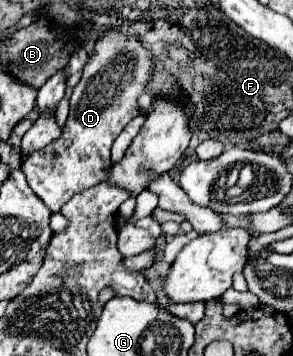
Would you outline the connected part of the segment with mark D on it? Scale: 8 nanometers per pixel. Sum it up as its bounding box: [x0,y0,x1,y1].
[22,28,154,212]

